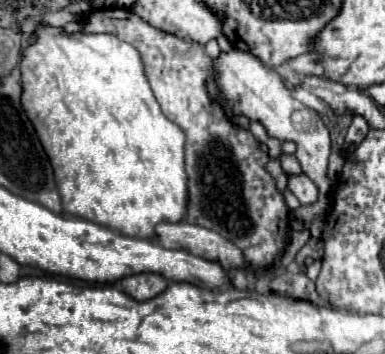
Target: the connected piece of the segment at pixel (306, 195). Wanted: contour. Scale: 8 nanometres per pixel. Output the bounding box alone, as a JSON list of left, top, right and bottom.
[287,174,319,204]

